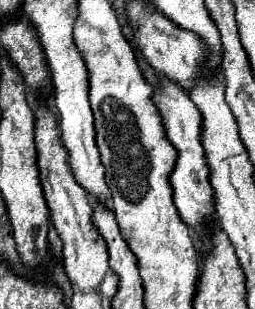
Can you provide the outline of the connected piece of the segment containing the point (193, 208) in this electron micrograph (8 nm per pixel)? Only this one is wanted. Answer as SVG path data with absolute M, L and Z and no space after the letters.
M167 77L157 79L157 83L153 85L153 103L159 109L169 143L177 149L177 161L169 177L169 183L173 187L175 207L187 225L191 225L193 229L203 229L203 223L215 213L215 207L213 207L213 189L209 183L209 167L205 163L205 153L199 141L201 113L189 99L187 91Z

